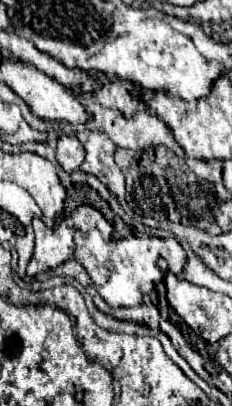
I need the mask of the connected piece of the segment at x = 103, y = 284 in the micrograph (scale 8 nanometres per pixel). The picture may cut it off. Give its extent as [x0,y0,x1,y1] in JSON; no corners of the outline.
[75,228,163,306]

